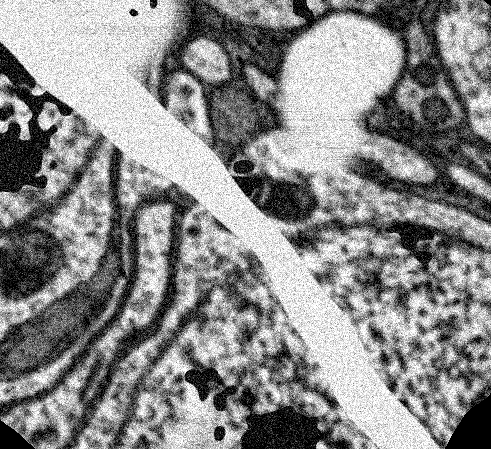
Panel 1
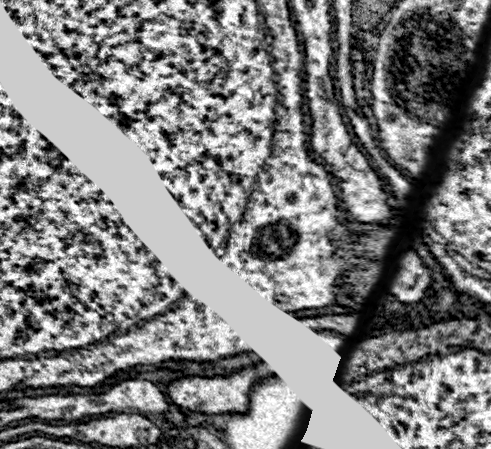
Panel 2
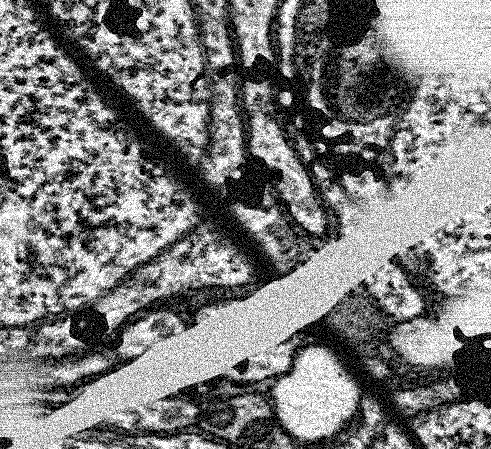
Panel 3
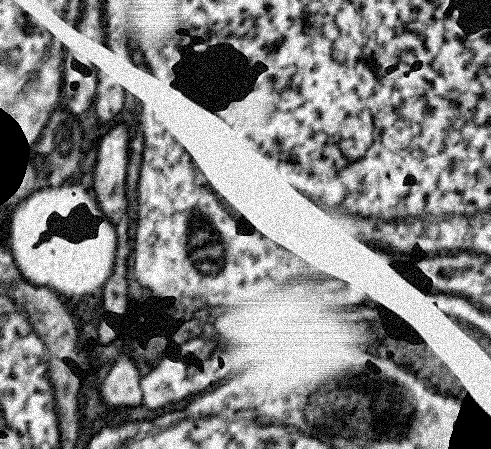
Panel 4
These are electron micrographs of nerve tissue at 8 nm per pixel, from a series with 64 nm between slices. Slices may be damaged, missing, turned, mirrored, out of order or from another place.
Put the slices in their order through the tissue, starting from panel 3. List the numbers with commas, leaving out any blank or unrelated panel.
3, 2, 4, 1

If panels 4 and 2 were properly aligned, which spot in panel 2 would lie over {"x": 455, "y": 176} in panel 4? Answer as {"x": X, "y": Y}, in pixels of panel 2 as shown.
{"x": 222, "y": 27}

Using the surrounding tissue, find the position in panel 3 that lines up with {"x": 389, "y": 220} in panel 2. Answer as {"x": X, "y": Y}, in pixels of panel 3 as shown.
{"x": 312, "y": 219}

